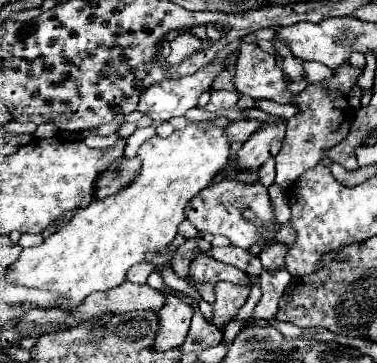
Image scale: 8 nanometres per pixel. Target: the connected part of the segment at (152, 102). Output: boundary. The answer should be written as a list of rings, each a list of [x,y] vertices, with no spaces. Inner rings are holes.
[[[230,53],[224,61],[210,61],[208,65],[200,67],[200,71],[192,73],[192,75],[186,75],[186,77],[180,77],[180,79],[164,79],[156,85],[150,85],[146,87],[146,91],[142,91],[140,95],[140,103],[138,103],[138,111],[150,115],[154,121],[168,121],[172,117],[178,117],[178,115],[184,115],[188,109],[196,107],[196,101],[198,97],[204,93],[204,91],[210,91],[212,87],[212,81],[216,79],[216,75],[220,75],[220,71],[224,71],[228,67],[228,61],[232,59],[234,53]]]

